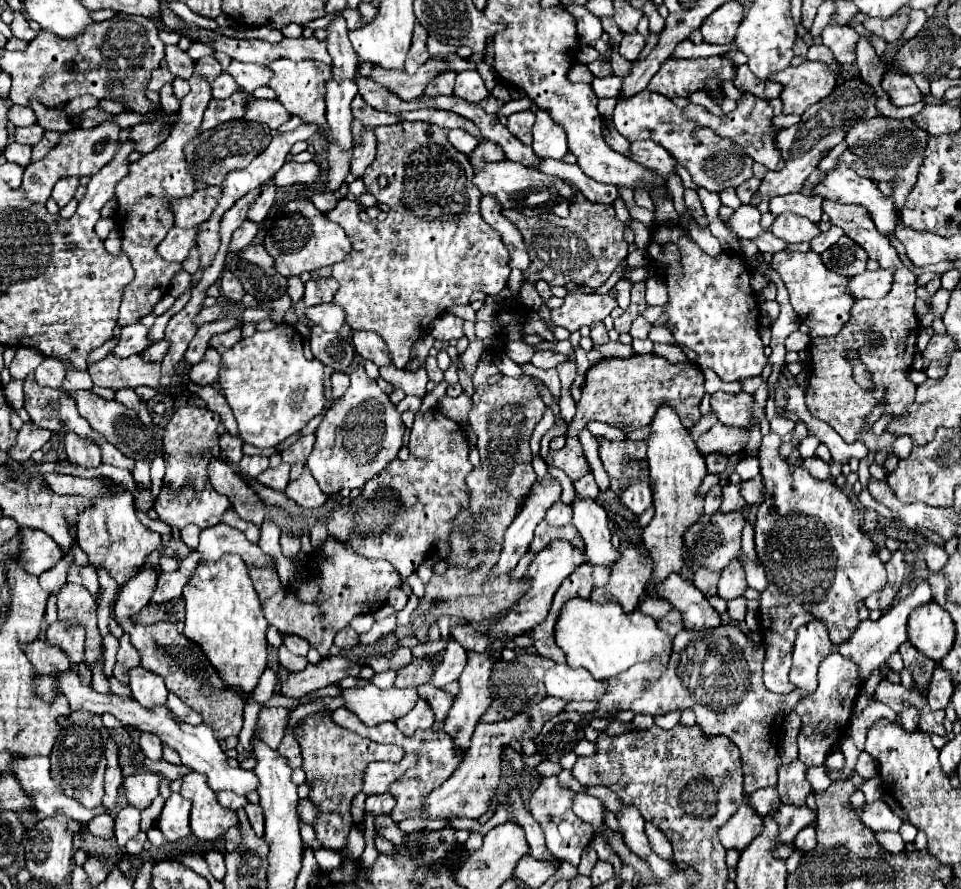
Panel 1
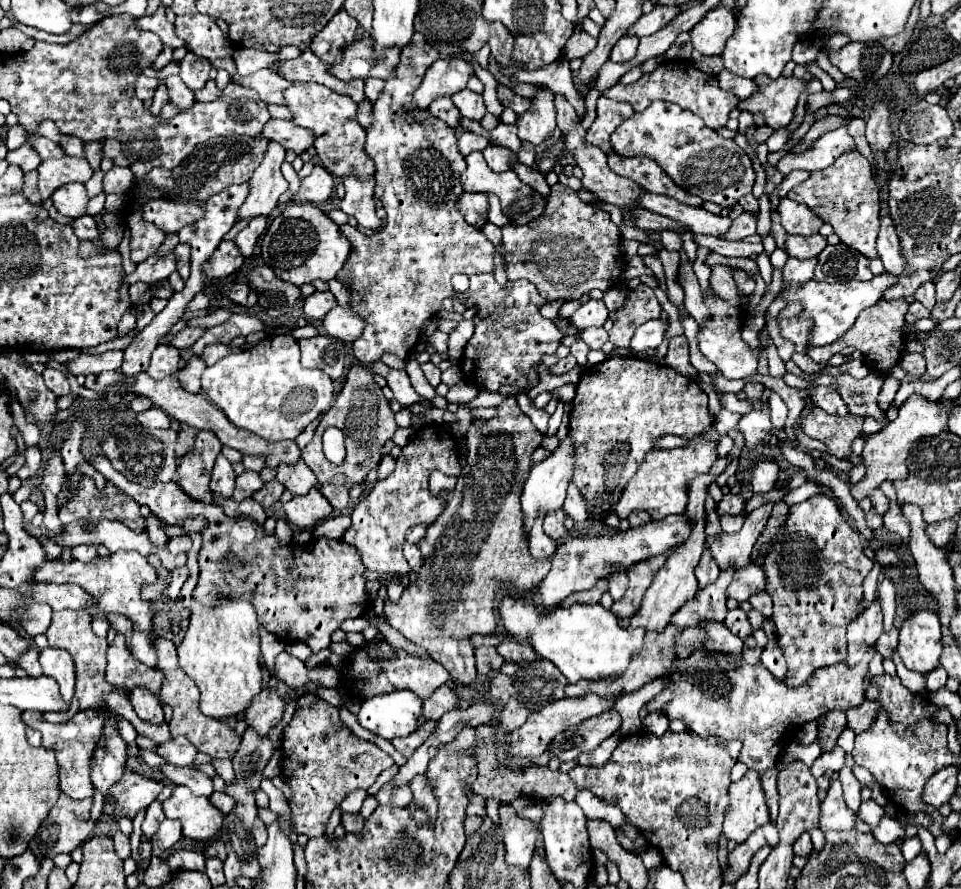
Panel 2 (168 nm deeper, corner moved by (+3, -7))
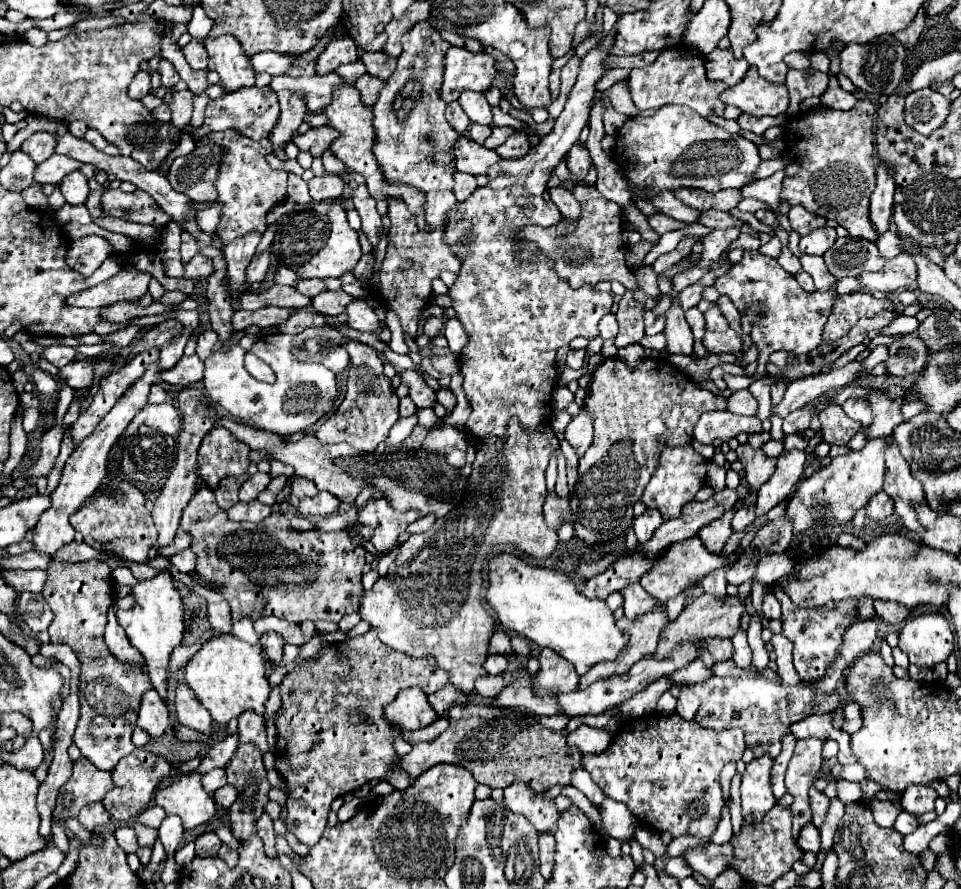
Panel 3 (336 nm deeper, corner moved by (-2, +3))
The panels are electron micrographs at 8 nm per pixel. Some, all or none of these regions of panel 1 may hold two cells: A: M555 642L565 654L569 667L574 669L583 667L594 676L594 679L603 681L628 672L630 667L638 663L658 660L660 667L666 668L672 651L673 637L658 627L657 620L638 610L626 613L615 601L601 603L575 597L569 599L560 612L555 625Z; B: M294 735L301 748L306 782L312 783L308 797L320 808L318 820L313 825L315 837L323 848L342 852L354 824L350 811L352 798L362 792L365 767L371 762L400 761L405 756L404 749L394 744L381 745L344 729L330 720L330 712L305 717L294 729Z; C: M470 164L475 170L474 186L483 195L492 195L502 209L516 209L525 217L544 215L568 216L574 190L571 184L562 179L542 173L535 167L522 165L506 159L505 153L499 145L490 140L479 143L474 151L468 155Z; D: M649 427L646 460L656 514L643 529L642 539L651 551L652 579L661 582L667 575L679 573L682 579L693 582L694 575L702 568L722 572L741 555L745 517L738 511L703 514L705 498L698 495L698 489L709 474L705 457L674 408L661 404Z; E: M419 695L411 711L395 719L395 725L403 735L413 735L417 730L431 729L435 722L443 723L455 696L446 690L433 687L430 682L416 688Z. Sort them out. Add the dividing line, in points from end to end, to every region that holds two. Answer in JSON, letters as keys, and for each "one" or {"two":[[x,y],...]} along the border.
{"A":"one","B":"one","C":{"two":[[505,159],[488,162],[481,169],[475,170]]},"D":{"two":[[703,514],[684,532],[681,541],[684,561],[679,572]]},"E":{"two":[[419,697],[421,696],[429,705],[435,721]]}}

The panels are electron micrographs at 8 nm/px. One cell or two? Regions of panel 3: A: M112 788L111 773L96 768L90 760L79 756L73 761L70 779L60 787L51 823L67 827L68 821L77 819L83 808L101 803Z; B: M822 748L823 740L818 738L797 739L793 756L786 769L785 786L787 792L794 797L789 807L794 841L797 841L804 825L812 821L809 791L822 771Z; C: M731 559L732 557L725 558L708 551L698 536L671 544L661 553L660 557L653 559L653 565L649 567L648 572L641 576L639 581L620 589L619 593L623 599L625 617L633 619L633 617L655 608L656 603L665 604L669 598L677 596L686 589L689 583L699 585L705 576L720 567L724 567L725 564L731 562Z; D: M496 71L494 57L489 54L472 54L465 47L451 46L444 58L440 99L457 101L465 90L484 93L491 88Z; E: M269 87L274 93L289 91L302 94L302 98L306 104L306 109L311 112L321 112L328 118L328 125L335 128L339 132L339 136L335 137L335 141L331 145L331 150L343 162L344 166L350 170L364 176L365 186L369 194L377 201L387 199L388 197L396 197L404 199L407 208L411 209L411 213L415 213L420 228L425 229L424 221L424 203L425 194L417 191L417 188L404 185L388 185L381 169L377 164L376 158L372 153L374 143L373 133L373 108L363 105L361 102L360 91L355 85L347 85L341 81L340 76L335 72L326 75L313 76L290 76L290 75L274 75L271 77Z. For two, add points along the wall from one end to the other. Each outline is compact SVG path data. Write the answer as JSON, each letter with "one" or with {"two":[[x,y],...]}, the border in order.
{"A":"one","B":"one","C":{"two":[[639,581],[638,583],[641,587],[657,602]]},"D":"one","E":{"two":[[343,83],[337,84],[332,89],[330,99],[320,111]]}}

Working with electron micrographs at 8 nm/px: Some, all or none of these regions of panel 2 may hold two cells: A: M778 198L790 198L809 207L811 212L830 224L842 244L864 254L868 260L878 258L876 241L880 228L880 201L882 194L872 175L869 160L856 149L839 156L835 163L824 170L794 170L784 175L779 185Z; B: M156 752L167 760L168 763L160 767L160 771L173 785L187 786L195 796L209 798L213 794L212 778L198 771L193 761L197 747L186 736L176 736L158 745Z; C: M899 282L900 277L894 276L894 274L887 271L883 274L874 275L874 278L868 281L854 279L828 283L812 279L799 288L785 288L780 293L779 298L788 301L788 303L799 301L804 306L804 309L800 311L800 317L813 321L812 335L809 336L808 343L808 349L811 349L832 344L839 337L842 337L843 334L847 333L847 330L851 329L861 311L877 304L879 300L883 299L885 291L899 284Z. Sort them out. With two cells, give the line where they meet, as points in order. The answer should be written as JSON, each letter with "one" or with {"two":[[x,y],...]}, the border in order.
{"A":{"two":[[810,172],[808,178],[796,185],[786,197]]},"B":{"two":[[168,763],[183,766],[197,769]]},"C":"one"}

